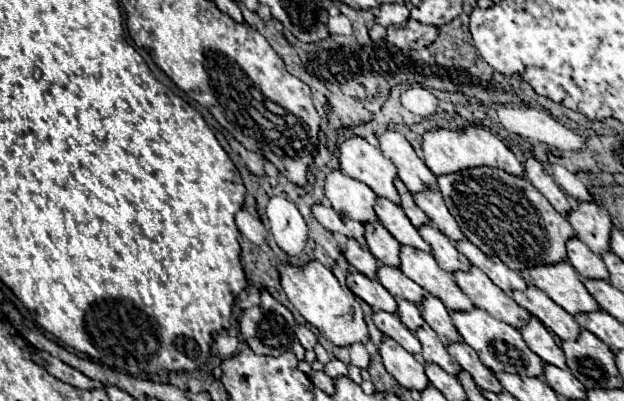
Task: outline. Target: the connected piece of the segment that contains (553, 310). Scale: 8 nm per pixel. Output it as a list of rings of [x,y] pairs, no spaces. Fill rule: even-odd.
[[[528,286],[524,292],[514,290],[512,298],[562,340],[576,340],[580,326],[574,322],[574,316],[552,302],[540,288]]]

